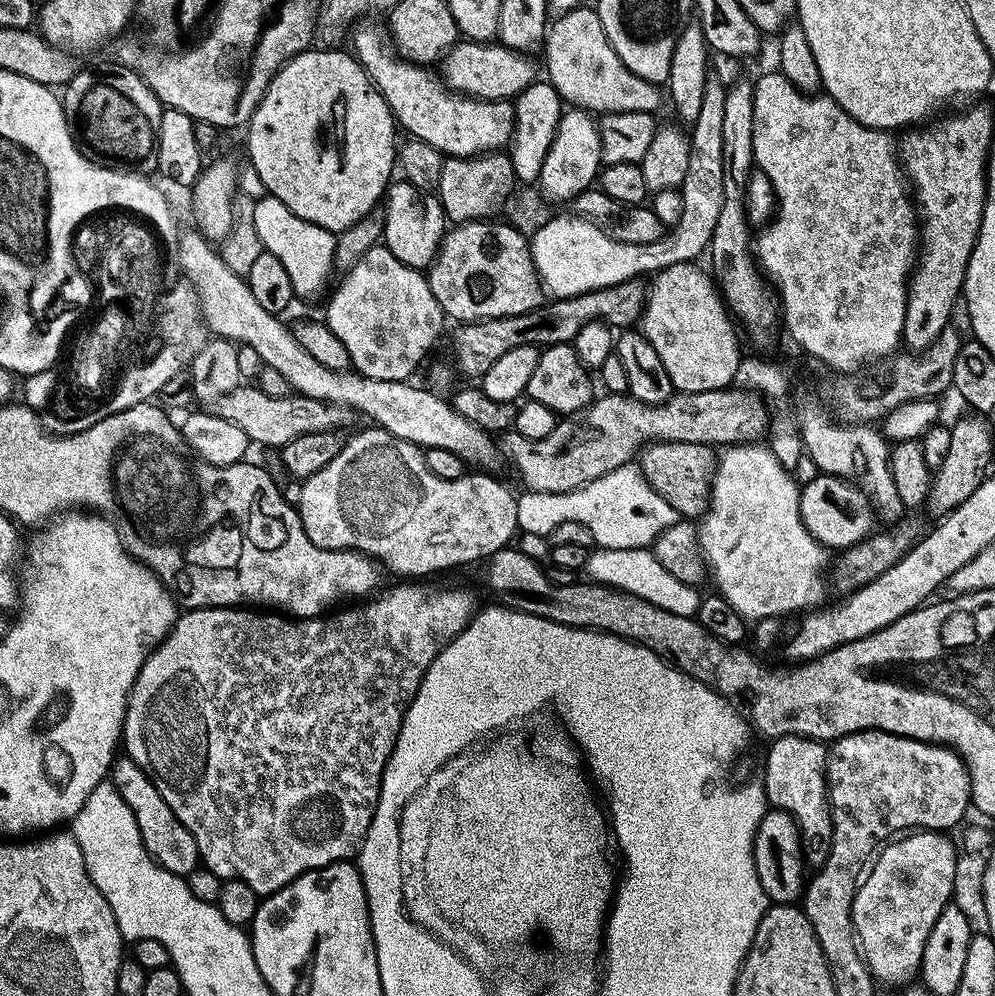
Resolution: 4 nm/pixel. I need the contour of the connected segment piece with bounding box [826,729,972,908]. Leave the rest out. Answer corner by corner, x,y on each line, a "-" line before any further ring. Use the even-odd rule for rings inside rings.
876,729
852,733
835,741
829,753
826,774
829,804
832,805
831,848
836,848
836,856
831,858
832,864
836,864
836,884
840,884
840,892
836,892
836,904
828,904
828,908
844,908
844,904
852,904
852,878
860,864
864,863
866,858
873,857
879,847
878,842
887,841
904,828
908,829
902,831
917,827
920,814
962,816
966,810
969,811
971,805
972,783
959,753
945,745
912,740

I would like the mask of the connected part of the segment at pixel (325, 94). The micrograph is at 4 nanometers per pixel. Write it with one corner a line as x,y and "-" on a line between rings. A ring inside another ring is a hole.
307,50
305,52
300,52
298,55
293,57
287,64
281,66
276,72
276,76
273,77
271,82
269,82
268,89
266,89
264,97
261,98
260,103
254,109
252,118
248,121
246,125
246,133
248,132
248,156
252,159
252,168
256,171
256,176
258,179
264,183
263,191
269,196
277,196
286,206
290,206
290,210
294,210
294,214
298,214
298,218
302,218
306,222
314,222
318,226
322,226
327,232
333,234
339,234
347,230
348,227
354,226
359,219
362,219
364,215
367,214
373,207
381,203
382,197
387,193
390,187
390,181
388,179
392,176
392,168
394,172
394,165
398,160
398,139
396,140
396,132
398,133
398,121
395,116
392,115
390,106
386,102
386,98
377,89
372,80
368,77
367,70
360,65
360,61
356,59
355,55
348,50
319,50
320,52
314,52
315,50

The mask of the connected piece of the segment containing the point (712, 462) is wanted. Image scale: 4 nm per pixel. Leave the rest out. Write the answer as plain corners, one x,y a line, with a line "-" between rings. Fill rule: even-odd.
657,441
641,451
638,467
649,486
678,512
679,517
694,520
707,511
717,459
717,453
711,445

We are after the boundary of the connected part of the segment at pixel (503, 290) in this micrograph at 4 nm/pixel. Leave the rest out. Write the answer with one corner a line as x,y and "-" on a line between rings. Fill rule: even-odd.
472,220
468,224
458,224
449,227
445,231
444,238
440,242
440,249
436,252
435,258
432,260
430,267
427,269
426,275
428,278
428,285
434,294
434,298
438,298
438,306
442,306
445,317
456,319
456,322
479,322
482,320
501,320
507,316
514,314
526,314
540,307
545,303
546,293
542,287
540,276
536,272
536,267
532,261
532,246
529,237
516,228
511,222
504,222
504,224
492,224
496,222
489,222
488,220

